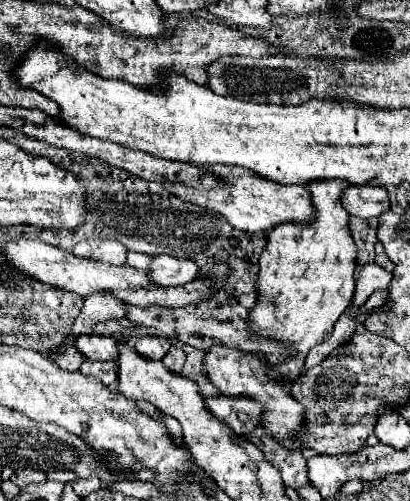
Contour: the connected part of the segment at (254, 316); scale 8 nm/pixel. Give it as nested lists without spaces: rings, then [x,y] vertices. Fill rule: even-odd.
[[[317,180],[307,186],[313,198],[313,206],[317,212],[317,220],[313,224],[279,224],[267,234],[267,246],[259,258],[259,274],[257,274],[257,302],[249,312],[249,328],[253,334],[265,340],[273,340],[287,346],[289,356],[283,364],[267,364],[267,376],[281,384],[295,382],[303,372],[305,356],[315,346],[325,342],[333,324],[339,316],[349,308],[353,292],[355,292],[355,242],[349,234],[349,214],[339,204],[339,196],[343,188],[349,184],[343,180]]]

